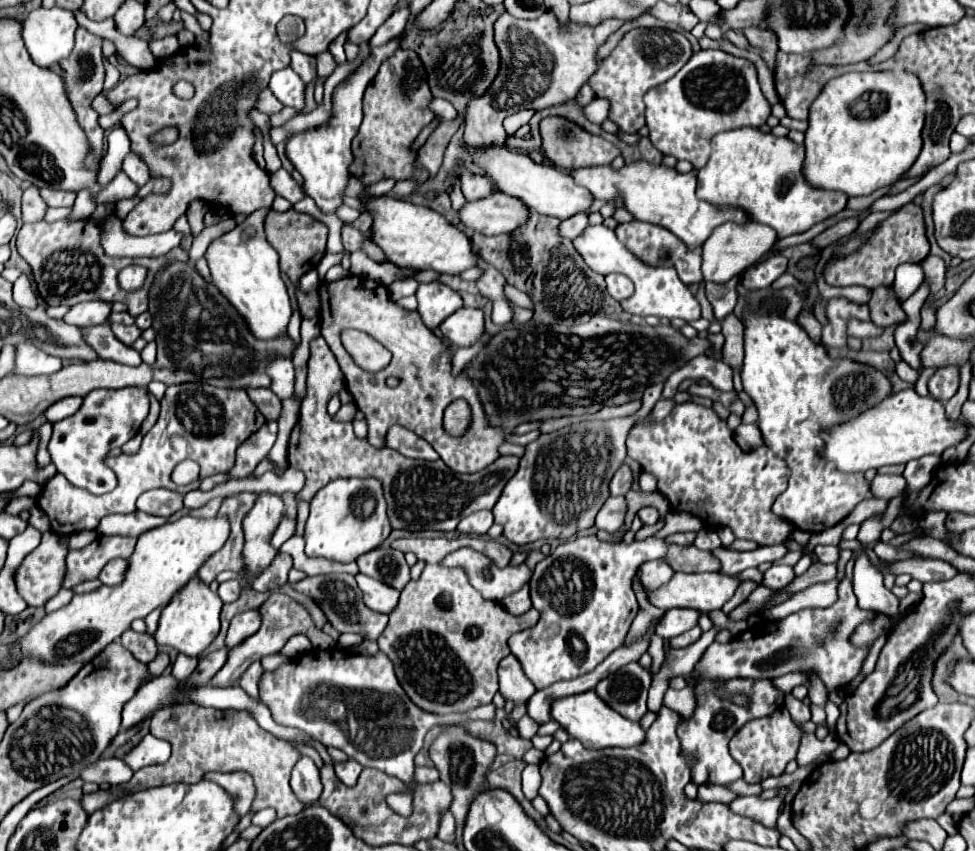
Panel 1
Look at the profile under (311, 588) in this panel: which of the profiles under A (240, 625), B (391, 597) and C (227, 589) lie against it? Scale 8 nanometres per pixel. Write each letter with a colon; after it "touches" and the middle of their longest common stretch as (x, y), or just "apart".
A: apart
B: touches (364, 601)
C: apart

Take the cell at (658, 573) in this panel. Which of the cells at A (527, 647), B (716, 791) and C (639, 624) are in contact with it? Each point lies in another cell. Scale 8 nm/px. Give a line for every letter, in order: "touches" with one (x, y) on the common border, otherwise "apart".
A: touches (646, 561)
B: apart
C: touches (642, 583)

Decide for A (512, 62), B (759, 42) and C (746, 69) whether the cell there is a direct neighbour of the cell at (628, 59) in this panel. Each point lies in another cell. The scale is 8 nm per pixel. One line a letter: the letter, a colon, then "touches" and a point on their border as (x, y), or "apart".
A: touches (591, 74)
B: apart
C: touches (660, 85)

